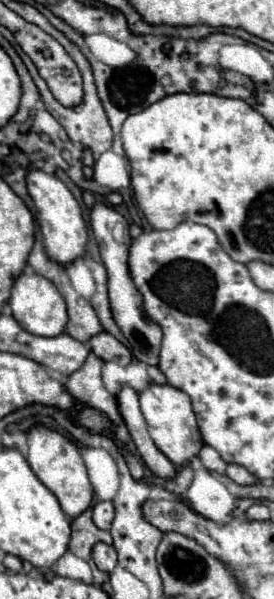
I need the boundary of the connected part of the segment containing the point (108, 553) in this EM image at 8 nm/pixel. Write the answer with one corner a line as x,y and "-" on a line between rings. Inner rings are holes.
97,542
93,546
93,562
97,564
99,570
103,572
111,572
117,566
117,554
115,548
105,544
105,542

